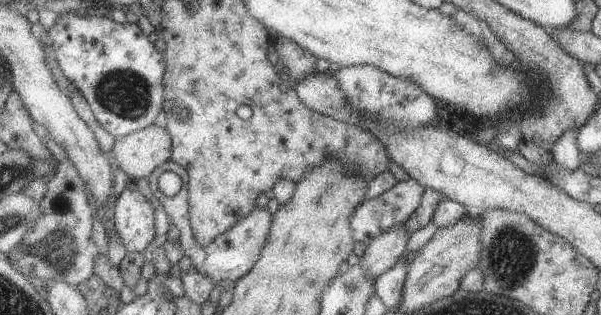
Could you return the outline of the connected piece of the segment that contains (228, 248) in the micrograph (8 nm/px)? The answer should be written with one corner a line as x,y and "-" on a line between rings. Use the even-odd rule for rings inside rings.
169,161
167,164
161,166
161,168
151,176
149,181
154,194
160,199
168,216
171,218
171,222
180,229
180,242
186,252
185,254
192,260
193,266
197,267
199,272
203,272
203,274
209,276
209,278
216,283
223,282
223,280
231,280
237,284
253,270
253,265
260,260
260,254
263,252
264,246
268,242
268,236
272,228
271,220
273,220
273,218
271,218
271,213
267,208
256,207
256,209
253,210
253,214
249,214
244,221
241,221
237,226
229,229
225,234
221,234
221,236
217,238
217,242
213,242
211,246
205,248
205,246
201,246
201,243
197,240
197,235
192,226
192,214
190,212
190,186
192,176
189,169
182,164
-
168,170
177,172
177,174
185,180
183,190
174,197
165,195
165,192
163,192
160,186
161,177

